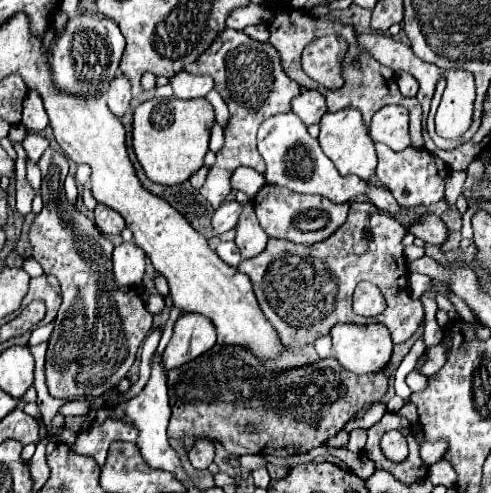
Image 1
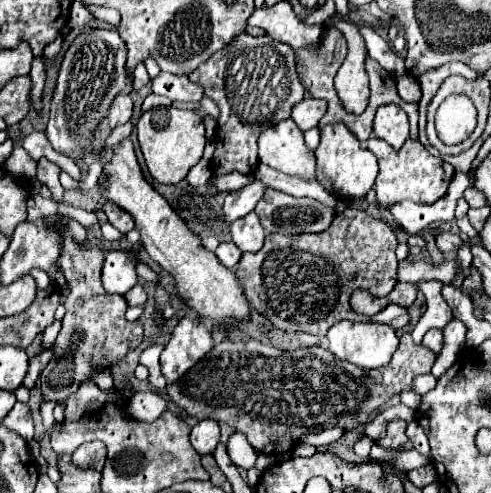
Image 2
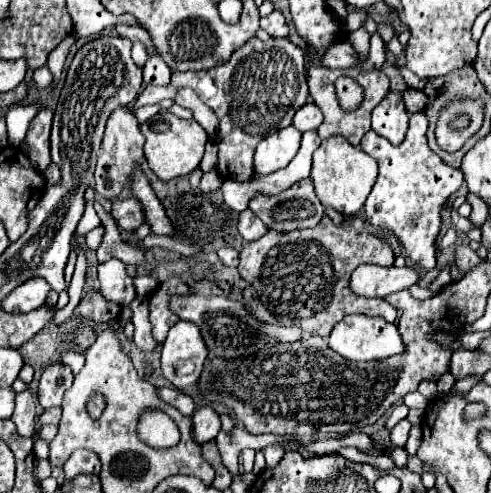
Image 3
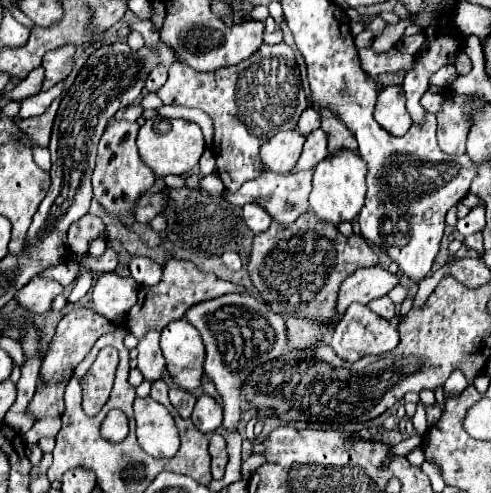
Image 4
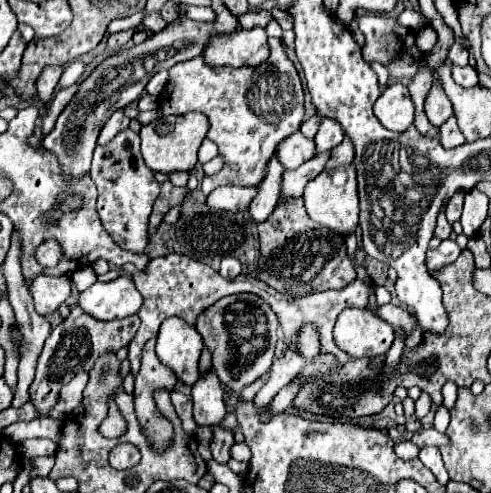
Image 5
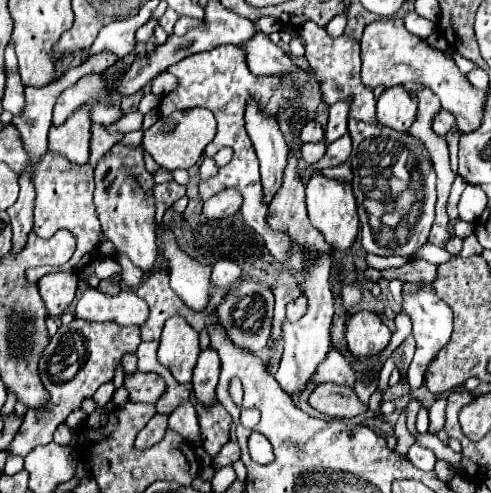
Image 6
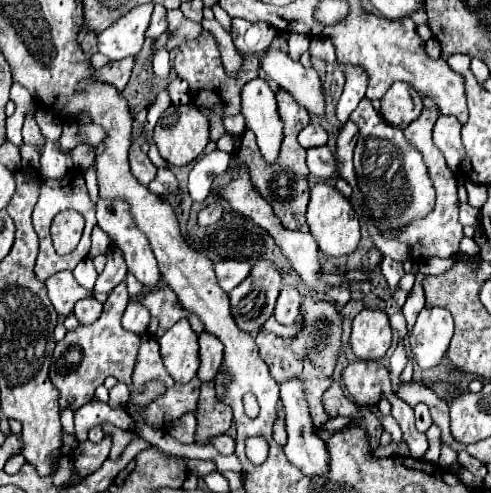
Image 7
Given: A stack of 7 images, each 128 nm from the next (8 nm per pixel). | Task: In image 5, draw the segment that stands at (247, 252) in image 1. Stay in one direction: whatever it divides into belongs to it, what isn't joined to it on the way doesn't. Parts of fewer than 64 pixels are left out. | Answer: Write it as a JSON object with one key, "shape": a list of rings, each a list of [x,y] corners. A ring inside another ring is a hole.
{"shape":[[[274,154],[272,160],[266,164],[266,176],[258,186],[258,194],[254,196],[252,204],[248,206],[248,212],[256,222],[264,222],[272,214],[272,210],[280,198],[280,180],[282,180],[284,170],[286,168],[282,168],[280,160],[276,160],[276,154]]]}

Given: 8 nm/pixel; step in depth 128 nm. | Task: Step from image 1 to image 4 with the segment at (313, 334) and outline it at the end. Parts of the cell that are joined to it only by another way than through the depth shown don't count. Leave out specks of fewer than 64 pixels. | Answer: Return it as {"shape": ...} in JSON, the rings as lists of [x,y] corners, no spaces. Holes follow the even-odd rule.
{"shape":[[[306,212],[292,226],[272,222],[268,230],[254,236],[248,274],[274,312],[286,316],[314,316],[326,322],[334,320],[334,302],[340,284],[358,268],[368,268],[378,262],[378,256],[362,236],[342,236],[336,226],[316,220]],[[388,298],[372,300],[367,304],[367,307],[372,310],[372,312],[376,312],[378,316],[386,318],[386,320],[392,320],[392,318],[394,318],[394,304],[392,304],[392,300],[388,300]]]}

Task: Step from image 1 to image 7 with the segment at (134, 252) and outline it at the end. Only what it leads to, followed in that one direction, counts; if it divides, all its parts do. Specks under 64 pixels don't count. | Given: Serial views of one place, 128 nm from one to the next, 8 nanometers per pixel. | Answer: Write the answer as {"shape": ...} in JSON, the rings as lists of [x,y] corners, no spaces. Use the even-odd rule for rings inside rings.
{"shape":[[[84,298],[74,308],[74,316],[78,318],[80,324],[96,322],[100,318],[100,312],[102,312],[102,304],[96,298]],[[131,299],[122,316],[123,328],[138,336],[143,336],[148,333],[148,324],[150,324],[148,308],[144,308],[138,300]]]}

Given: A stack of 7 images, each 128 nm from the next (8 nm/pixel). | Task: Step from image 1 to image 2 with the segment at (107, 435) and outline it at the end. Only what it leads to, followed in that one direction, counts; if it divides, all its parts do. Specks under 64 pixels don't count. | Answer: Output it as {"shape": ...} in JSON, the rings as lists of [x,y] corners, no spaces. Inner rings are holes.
{"shape":[[[136,392],[128,402],[128,414],[136,420],[152,422],[168,410],[168,400],[158,392]],[[100,442],[82,444],[72,454],[72,464],[76,464],[76,468],[96,468],[100,472],[104,466],[104,460],[106,460],[106,448]]]}

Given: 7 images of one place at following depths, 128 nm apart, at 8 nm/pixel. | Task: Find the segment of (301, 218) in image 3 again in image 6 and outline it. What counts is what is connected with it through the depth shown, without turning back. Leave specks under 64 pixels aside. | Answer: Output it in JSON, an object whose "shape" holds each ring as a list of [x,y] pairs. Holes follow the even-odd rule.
{"shape":[[[346,134],[346,136],[342,136],[340,140],[328,144],[328,150],[326,150],[324,160],[316,162],[316,164],[310,166],[310,168],[320,168],[320,170],[322,170],[322,168],[332,168],[332,166],[336,166],[336,164],[344,164],[344,162],[348,160],[348,156],[350,156],[350,150],[352,150],[352,140],[350,140],[350,136]],[[228,188],[228,190],[218,192],[210,200],[206,200],[202,206],[202,212],[208,218],[228,218],[228,216],[238,212],[240,200],[242,200],[242,196],[236,190]]]}

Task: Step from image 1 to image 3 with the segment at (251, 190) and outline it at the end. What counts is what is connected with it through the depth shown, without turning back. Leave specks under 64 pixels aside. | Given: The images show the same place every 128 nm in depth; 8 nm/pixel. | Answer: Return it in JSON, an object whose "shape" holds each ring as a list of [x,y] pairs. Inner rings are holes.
{"shape":[[[216,170],[206,172],[206,174],[202,174],[202,180],[200,180],[200,190],[202,190],[202,192],[212,192],[212,190],[220,188],[220,186],[222,186],[222,182],[224,182],[224,178],[222,178]]]}

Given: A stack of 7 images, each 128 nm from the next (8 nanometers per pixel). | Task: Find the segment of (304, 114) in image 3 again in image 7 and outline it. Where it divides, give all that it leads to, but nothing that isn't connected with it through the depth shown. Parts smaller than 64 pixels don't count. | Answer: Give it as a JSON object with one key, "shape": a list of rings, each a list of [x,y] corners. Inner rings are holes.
{"shape":[[[308,124],[300,134],[298,134],[298,142],[302,148],[314,148],[314,146],[324,146],[328,140],[326,130],[320,124]]]}

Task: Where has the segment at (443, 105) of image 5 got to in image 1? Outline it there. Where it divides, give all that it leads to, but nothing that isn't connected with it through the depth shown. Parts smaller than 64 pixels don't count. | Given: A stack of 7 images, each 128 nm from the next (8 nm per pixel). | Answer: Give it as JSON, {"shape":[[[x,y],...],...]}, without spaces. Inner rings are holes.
{"shape":[[[396,74],[396,84],[398,84],[398,88],[400,88],[400,92],[404,94],[404,96],[416,96],[416,92],[418,92],[418,84],[416,84],[416,80],[412,78],[412,76],[408,76],[408,74]]]}

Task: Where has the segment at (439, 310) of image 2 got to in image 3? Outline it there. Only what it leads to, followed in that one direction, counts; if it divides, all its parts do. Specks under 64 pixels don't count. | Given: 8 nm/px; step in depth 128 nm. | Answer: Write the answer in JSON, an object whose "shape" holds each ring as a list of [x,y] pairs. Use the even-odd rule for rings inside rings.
{"shape":[[[414,112],[412,126],[408,128],[408,134],[400,146],[390,144],[374,130],[364,134],[360,146],[378,162],[378,178],[364,204],[366,220],[376,228],[392,232],[403,245],[406,258],[412,264],[432,270],[437,263],[435,242],[442,226],[442,208],[460,190],[464,174],[460,168],[444,164],[438,154],[430,152],[426,130],[428,116],[424,116],[424,112]]]}

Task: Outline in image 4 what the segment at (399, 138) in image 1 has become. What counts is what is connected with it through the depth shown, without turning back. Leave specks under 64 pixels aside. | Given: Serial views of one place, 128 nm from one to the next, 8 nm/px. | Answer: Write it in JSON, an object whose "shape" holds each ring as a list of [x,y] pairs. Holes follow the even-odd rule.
{"shape":[[[386,86],[376,102],[374,120],[392,136],[404,136],[412,126],[412,118],[406,110],[402,86]]]}

